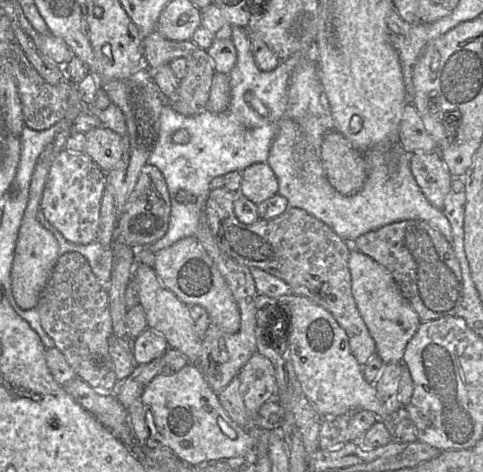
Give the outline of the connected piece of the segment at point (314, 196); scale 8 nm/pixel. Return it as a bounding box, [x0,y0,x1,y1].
[267,118,452,246]

